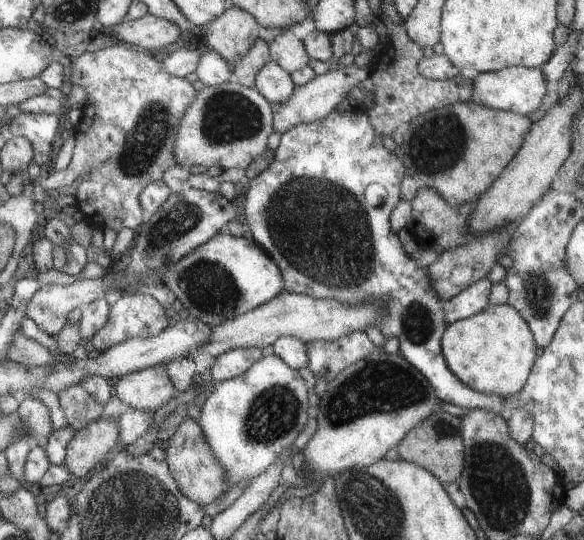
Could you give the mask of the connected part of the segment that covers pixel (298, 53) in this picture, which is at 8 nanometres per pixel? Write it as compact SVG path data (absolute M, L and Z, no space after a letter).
M288 28L282 30L271 41L269 54L272 61L290 73L302 69L310 61L309 55L304 49L303 41Z

